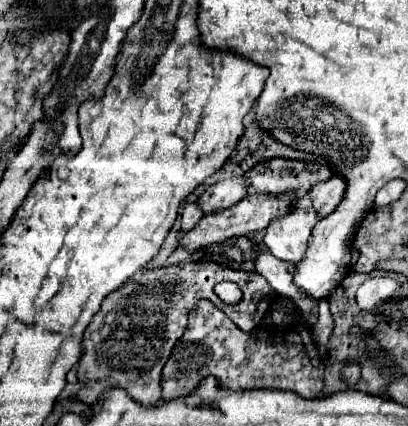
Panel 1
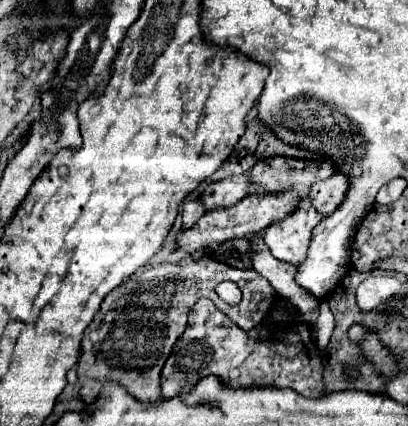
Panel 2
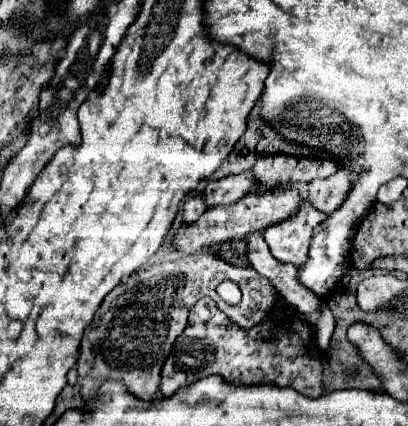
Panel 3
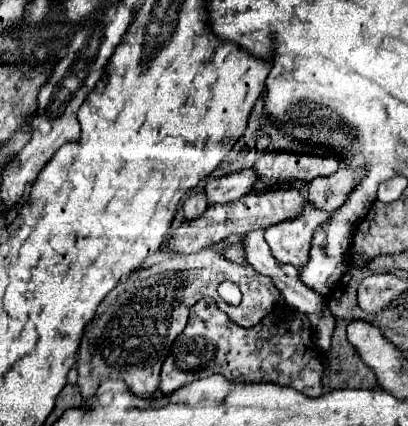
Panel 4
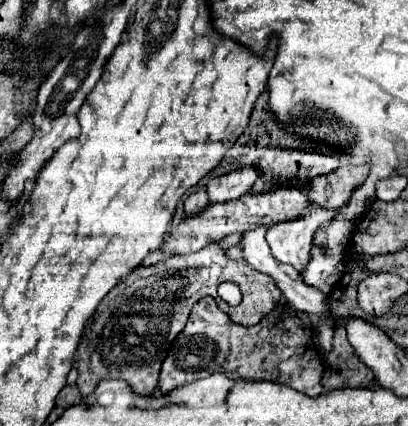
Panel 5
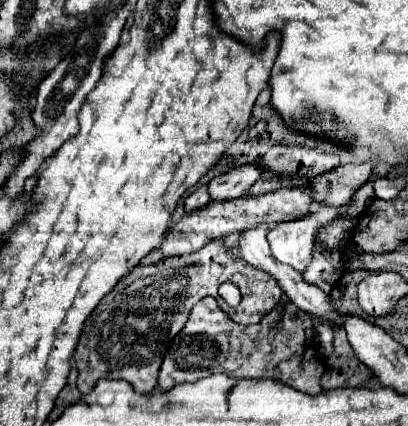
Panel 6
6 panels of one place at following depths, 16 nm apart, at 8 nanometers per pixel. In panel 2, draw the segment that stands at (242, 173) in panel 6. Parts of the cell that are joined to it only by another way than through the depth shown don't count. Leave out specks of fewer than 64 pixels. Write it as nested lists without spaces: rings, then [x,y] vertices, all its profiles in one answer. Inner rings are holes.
[[[242,174],[242,176],[232,176],[228,180],[220,180],[206,186],[204,194],[200,196],[200,202],[204,204],[204,212],[236,204],[248,194],[248,184],[250,184],[248,174]]]

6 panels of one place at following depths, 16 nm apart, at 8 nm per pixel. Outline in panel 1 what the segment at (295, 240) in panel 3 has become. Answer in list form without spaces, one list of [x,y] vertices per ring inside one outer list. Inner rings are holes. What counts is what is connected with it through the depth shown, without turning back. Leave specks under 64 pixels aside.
[[[300,196],[290,212],[286,212],[282,218],[274,218],[272,224],[266,226],[264,244],[276,258],[298,264],[304,258],[308,236],[316,222],[318,216],[312,208],[310,196]]]

